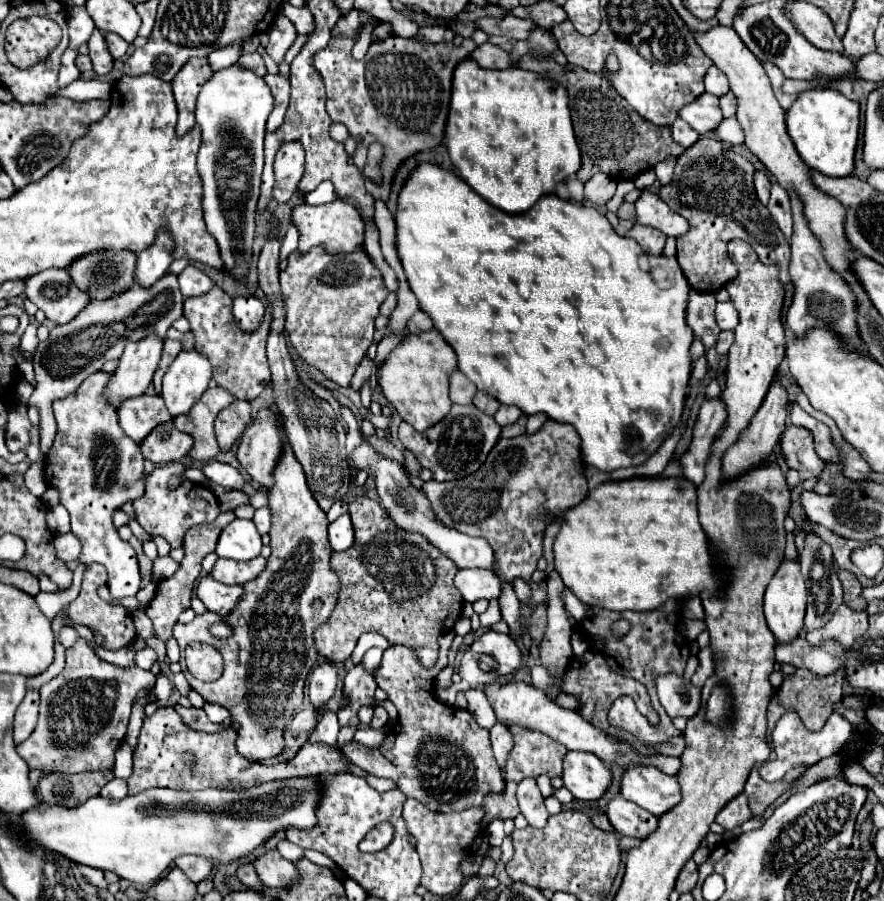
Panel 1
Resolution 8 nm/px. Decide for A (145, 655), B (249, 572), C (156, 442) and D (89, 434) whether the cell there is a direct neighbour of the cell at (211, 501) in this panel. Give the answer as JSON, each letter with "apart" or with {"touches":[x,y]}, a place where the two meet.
{"A":"apart","B":"apart","C":{"touches":[167,463]},"D":{"touches":[143,490]}}

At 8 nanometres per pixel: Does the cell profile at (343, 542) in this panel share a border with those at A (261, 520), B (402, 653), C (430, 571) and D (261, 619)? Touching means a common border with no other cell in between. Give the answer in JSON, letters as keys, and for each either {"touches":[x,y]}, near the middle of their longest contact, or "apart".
{"A":"apart","B":"apart","C":{"touches":[353,535]},"D":{"touches":[328,539]}}

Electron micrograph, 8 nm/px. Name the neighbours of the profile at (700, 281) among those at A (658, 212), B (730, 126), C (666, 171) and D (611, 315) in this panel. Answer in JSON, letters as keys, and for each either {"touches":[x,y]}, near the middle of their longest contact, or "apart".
{"A":{"touches":[677,213]},"B":{"touches":[722,141]},"C":{"touches":[672,176]},"D":{"touches":[683,272]}}

